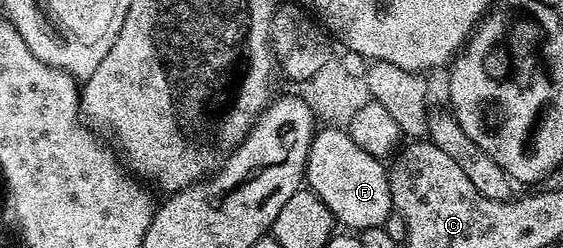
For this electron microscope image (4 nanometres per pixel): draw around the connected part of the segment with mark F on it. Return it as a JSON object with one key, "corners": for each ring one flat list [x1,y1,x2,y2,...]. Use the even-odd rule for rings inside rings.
{"corners":[[327,125,327,130,315,133,308,160,306,161,305,185,332,212,335,223,350,232,364,228,385,226,394,205,388,188,388,170,383,159,370,155,364,148,351,141,345,129,337,130,337,125]]}

